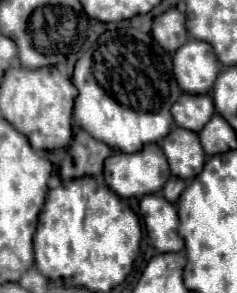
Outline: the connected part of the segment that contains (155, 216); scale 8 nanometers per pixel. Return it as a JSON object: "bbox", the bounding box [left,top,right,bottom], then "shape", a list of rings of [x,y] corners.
{"bbox":[140,194,184,252],"shape":[[[146,194],[140,198],[140,216],[144,218],[148,236],[158,252],[182,252],[184,240],[178,234],[176,206],[162,194]]]}

